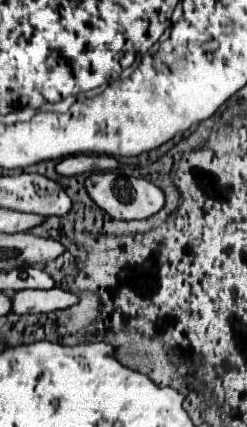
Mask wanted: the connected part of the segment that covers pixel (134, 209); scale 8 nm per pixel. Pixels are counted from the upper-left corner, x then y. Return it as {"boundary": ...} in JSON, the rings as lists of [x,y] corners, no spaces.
{"boundary":[[[107,171],[107,173],[91,173],[85,181],[87,193],[91,195],[91,199],[103,209],[107,211],[113,219],[149,219],[151,215],[155,215],[157,211],[163,209],[165,205],[165,193],[153,185],[147,179],[141,177],[129,177],[117,171]]]}

